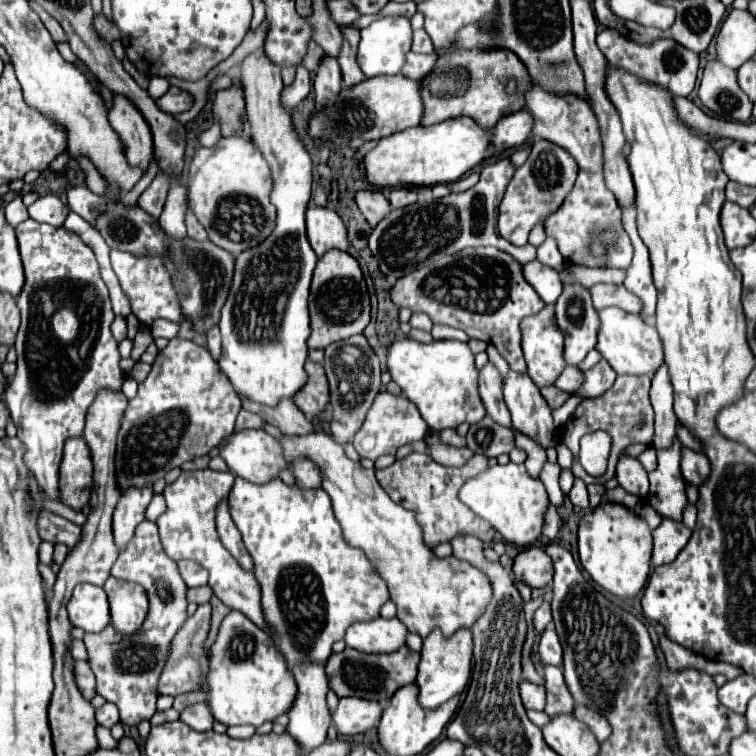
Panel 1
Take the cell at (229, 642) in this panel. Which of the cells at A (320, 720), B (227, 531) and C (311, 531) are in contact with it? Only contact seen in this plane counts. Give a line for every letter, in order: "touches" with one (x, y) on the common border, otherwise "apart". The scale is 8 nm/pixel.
A: touches (295, 692)
B: apart
C: touches (280, 652)

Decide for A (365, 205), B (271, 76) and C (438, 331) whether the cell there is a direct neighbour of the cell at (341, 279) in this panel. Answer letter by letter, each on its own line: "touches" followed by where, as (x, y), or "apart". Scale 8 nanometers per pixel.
A: apart
B: touches (307, 305)
C: apart

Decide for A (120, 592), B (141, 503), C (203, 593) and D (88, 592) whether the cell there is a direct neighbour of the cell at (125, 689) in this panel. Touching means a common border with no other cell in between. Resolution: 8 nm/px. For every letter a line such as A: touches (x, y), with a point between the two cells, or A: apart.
A: touches (147, 606)
B: touches (132, 534)
C: touches (186, 595)
D: touches (97, 632)

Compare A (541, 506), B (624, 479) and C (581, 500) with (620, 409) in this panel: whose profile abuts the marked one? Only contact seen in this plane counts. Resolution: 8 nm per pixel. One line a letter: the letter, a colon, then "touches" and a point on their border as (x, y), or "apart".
A: apart
B: touches (616, 463)
C: touches (582, 480)

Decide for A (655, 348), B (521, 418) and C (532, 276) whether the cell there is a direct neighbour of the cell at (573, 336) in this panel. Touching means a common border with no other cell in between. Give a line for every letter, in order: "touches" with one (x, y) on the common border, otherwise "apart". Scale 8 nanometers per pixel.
A: touches (598, 331)
B: apart
C: touches (559, 294)

